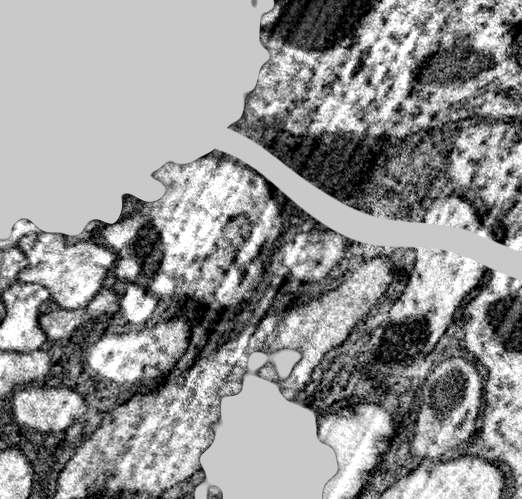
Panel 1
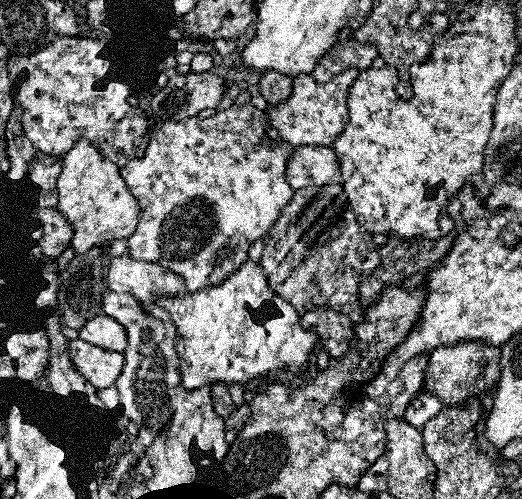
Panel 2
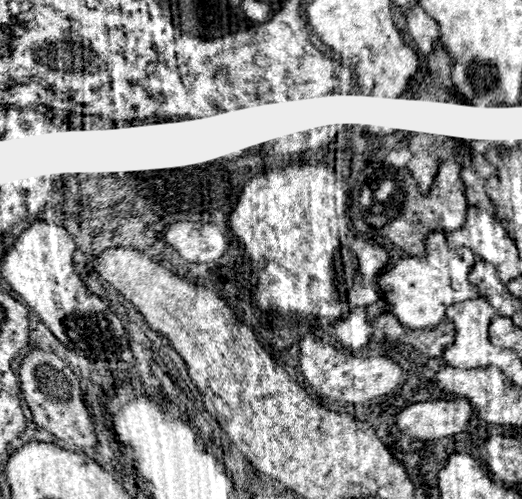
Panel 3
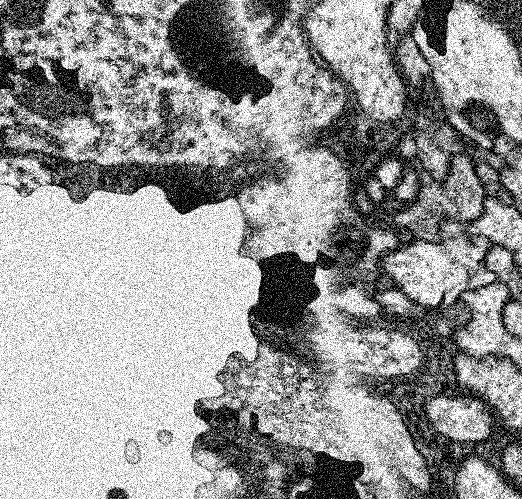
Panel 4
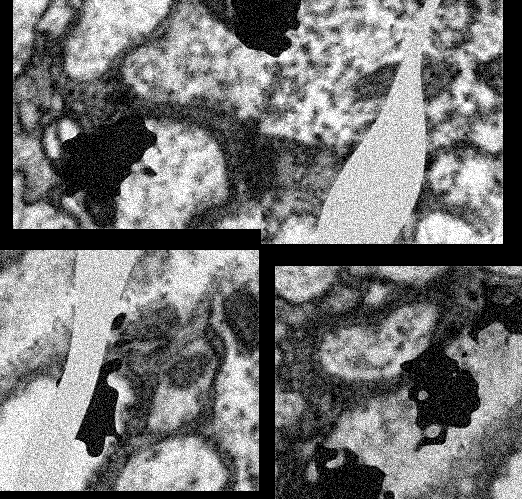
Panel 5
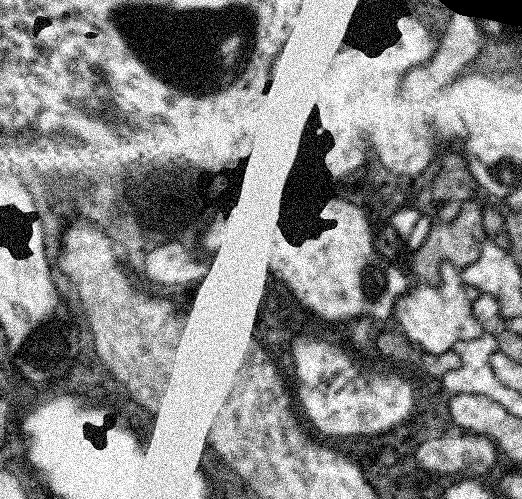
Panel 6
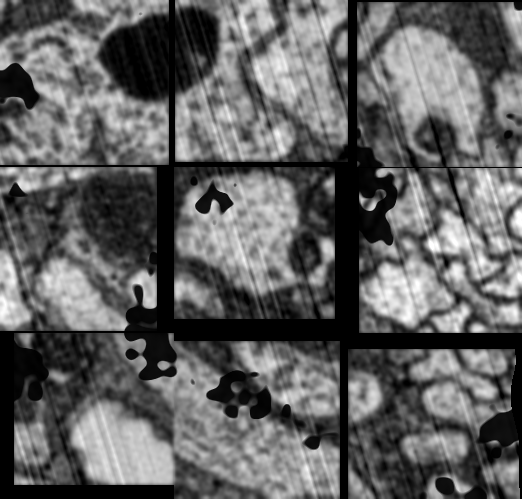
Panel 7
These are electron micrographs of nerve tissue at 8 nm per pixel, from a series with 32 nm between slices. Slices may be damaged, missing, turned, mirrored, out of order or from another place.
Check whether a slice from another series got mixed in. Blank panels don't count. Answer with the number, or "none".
2

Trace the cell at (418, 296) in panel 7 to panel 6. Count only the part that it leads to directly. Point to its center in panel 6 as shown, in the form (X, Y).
(437, 318)

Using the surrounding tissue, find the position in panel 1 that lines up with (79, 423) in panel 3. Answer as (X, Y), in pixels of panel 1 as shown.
(430, 429)

